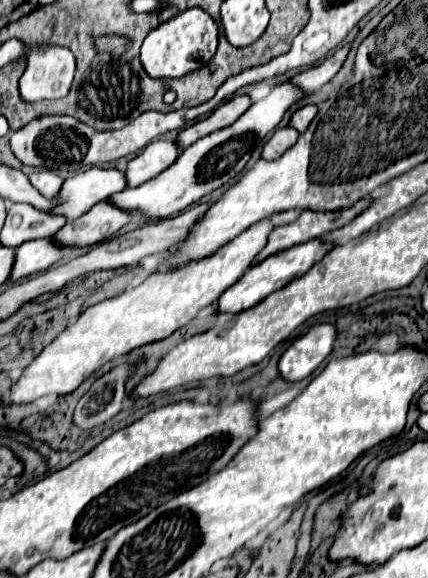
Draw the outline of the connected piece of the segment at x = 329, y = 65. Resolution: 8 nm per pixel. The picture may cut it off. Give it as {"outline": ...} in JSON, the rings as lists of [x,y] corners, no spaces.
{"outline":[[[350,43],[344,45],[344,47],[340,47],[332,55],[328,55],[320,65],[314,65],[308,71],[292,77],[292,83],[300,85],[304,89],[304,93],[314,93],[316,89],[320,89],[322,85],[326,85],[340,71],[340,67],[344,65],[348,53],[350,53]]]}

